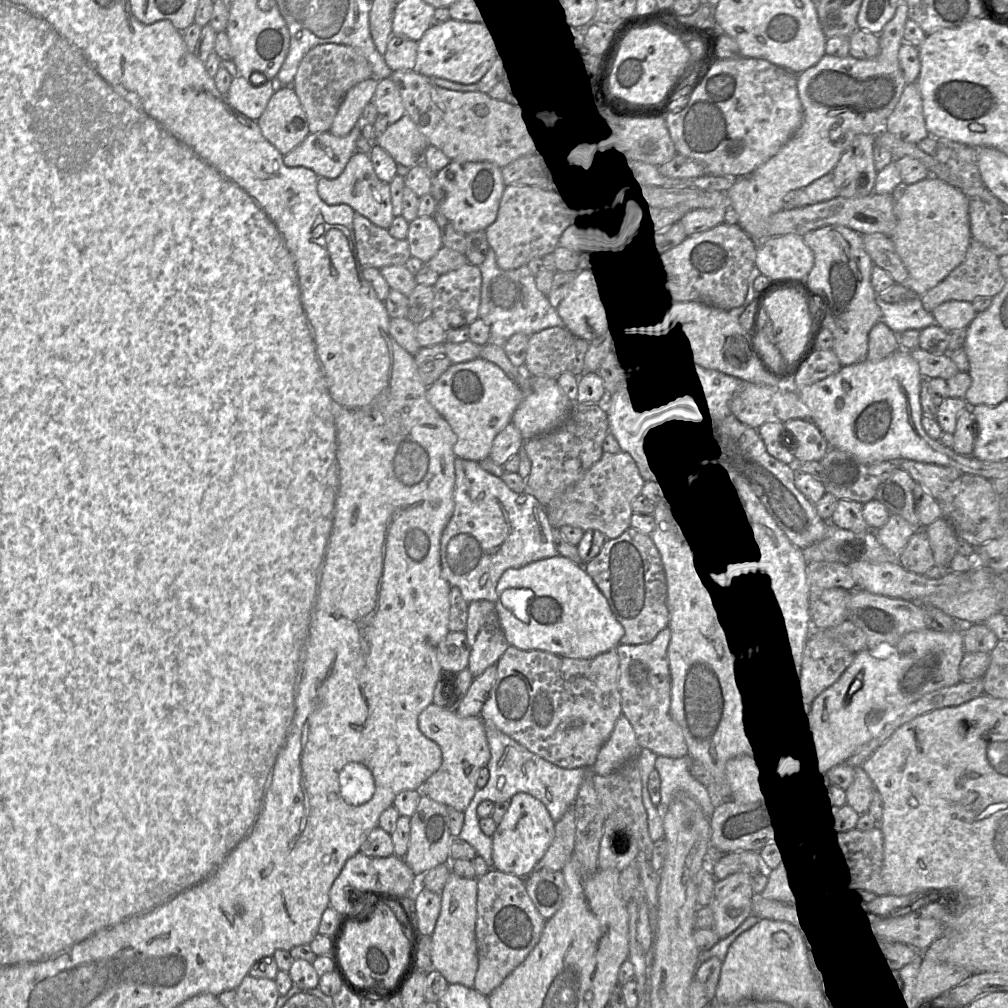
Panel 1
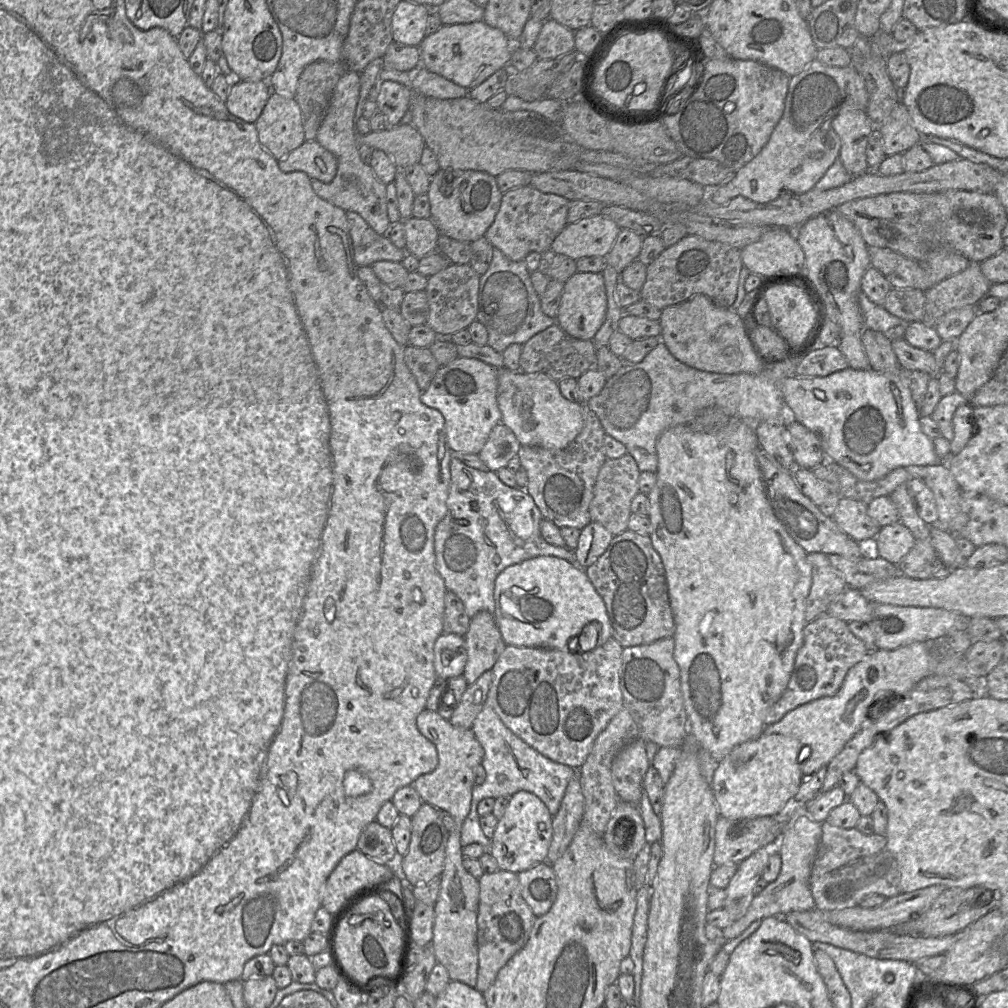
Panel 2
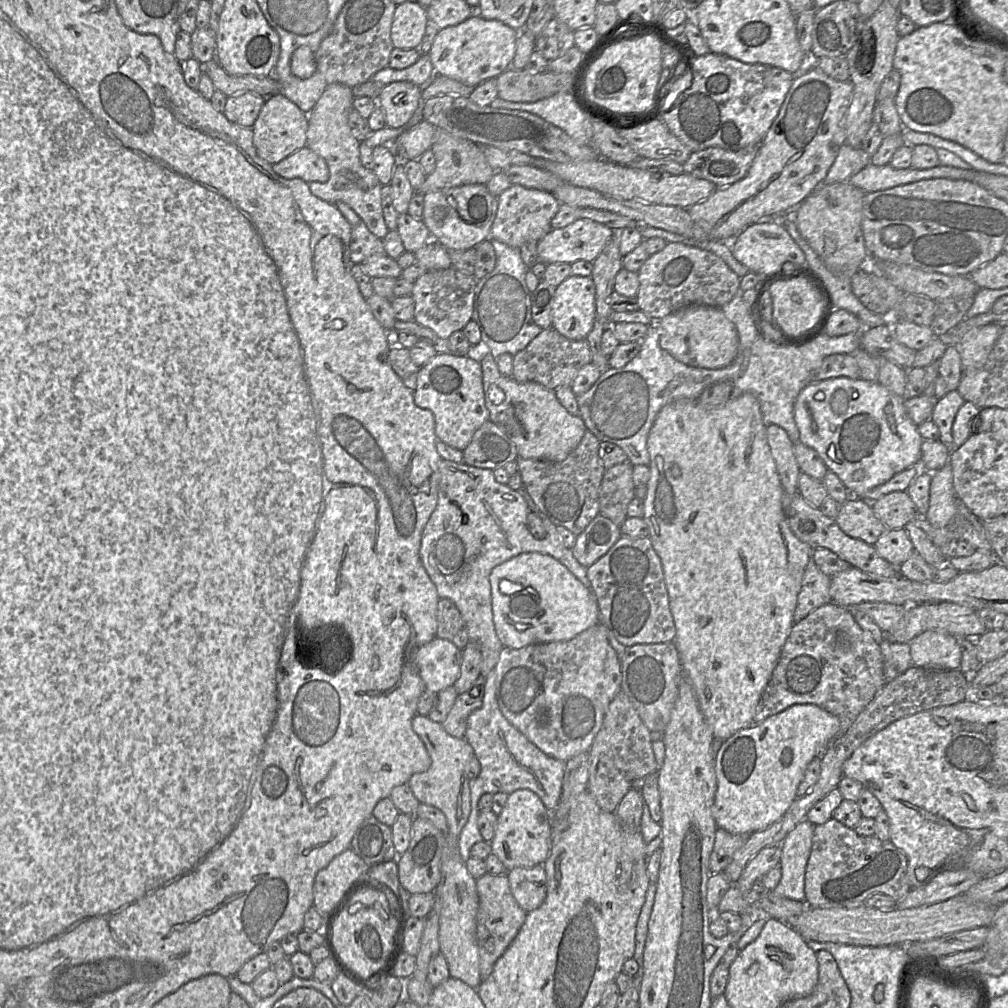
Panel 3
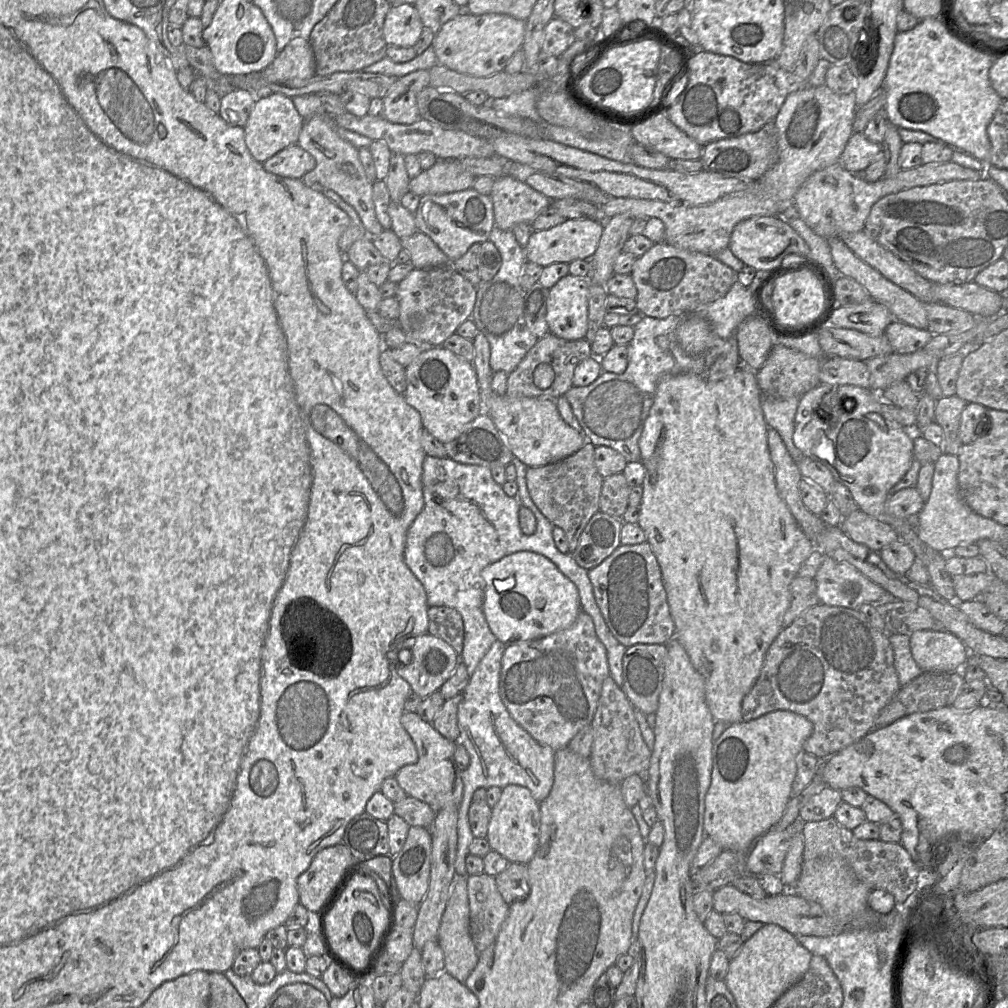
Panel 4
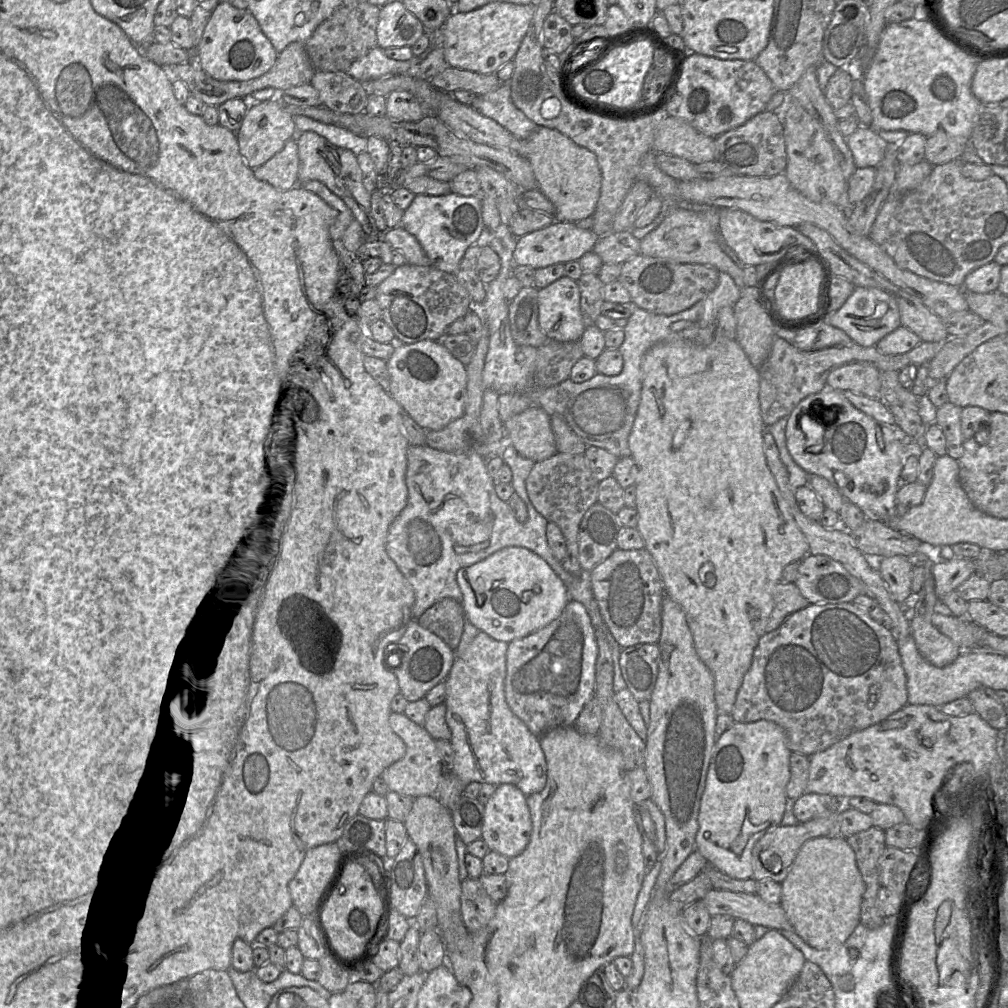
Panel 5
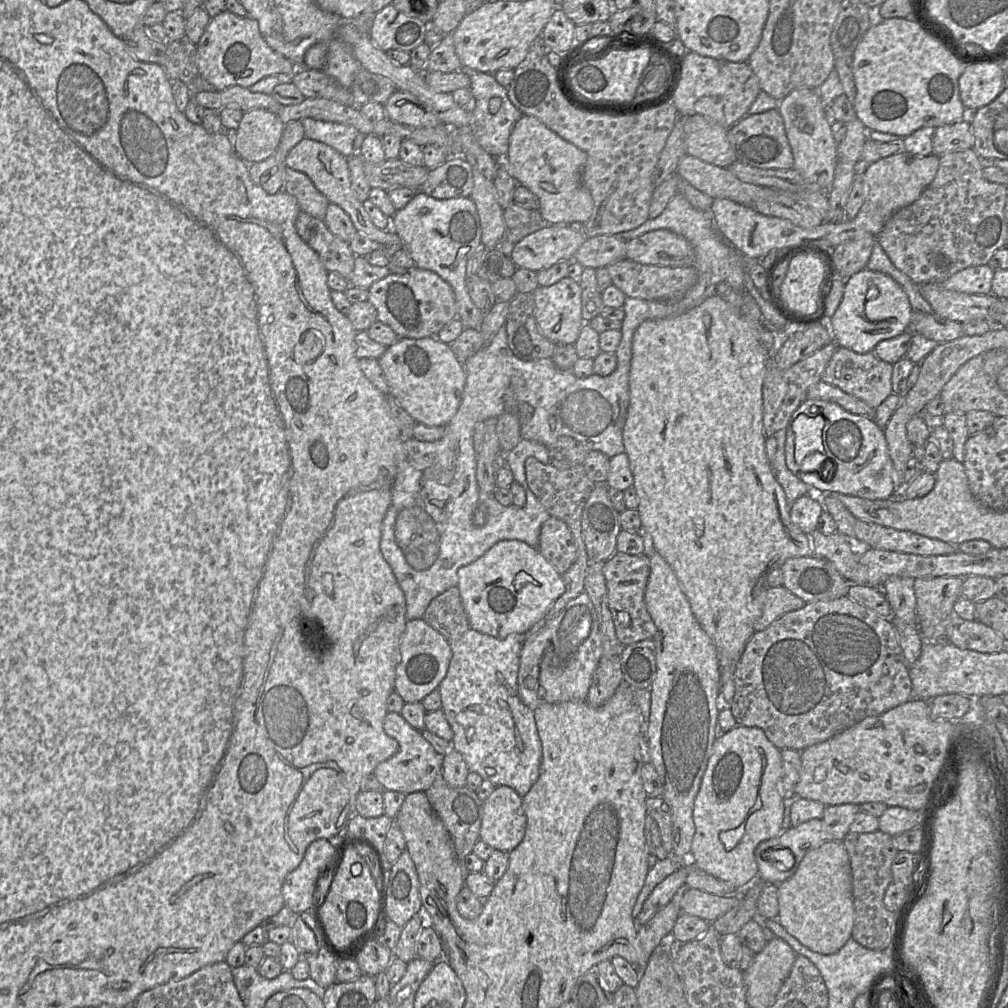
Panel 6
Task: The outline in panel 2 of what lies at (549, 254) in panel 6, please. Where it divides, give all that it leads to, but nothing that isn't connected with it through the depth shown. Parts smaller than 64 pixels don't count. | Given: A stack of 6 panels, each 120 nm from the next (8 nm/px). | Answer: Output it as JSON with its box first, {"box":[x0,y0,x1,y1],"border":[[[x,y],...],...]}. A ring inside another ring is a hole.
{"box":[550,215,621,260],"border":[[[595,215],[567,224],[551,244],[550,252],[578,260],[606,257],[621,228],[604,215]]]}

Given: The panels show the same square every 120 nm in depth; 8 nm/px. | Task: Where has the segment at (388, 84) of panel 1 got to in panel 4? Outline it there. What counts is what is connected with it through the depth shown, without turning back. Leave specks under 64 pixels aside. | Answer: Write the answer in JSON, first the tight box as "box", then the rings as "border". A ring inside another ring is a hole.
{"box":[383,69,429,124],"border":[[[420,69],[398,77],[383,100],[383,117],[395,124],[413,124],[422,119],[417,95],[429,85],[429,70]]]}

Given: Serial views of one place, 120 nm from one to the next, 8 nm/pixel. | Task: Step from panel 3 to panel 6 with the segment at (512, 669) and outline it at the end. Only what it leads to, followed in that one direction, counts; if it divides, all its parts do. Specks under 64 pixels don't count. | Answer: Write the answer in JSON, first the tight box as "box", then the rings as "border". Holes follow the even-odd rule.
{"box":[518,591,603,711],"border":[[[586,591],[568,602],[555,617],[546,619],[545,626],[534,636],[523,639],[518,672],[518,692],[522,702],[534,711],[545,703],[585,701],[592,676],[603,654],[598,628],[598,618],[594,605]]]}

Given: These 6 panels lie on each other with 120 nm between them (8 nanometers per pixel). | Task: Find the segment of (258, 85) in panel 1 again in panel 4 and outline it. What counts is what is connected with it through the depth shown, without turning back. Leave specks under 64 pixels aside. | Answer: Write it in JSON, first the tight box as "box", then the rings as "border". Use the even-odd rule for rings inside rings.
{"box":[219,89,256,127],"border":[[[235,89],[221,96],[219,116],[229,125],[244,127],[256,96],[246,89]]]}

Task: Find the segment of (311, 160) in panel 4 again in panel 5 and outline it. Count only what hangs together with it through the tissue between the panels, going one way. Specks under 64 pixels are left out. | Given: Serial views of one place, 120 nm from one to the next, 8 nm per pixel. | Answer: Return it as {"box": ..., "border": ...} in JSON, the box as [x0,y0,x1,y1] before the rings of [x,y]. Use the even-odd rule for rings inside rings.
{"box":[253,138,299,190],"border":[[[292,138],[267,162],[254,168],[253,173],[257,179],[279,190],[288,190],[299,184],[298,168],[298,144],[296,138]]]}

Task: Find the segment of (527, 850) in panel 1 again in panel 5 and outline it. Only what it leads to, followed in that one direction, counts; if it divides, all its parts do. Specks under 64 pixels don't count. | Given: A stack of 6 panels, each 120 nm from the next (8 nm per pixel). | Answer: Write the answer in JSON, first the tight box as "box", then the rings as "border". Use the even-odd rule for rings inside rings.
{"box":[481,784,532,859],"border":[[[502,784],[484,805],[485,816],[481,839],[491,851],[508,859],[521,854],[527,847],[532,833],[532,819],[527,805],[527,796],[512,784]]]}

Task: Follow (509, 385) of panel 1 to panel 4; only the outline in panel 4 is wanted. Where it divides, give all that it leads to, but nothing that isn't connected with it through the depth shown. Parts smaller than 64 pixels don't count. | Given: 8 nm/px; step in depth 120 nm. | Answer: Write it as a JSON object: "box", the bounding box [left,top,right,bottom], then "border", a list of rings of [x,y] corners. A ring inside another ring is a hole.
{"box":[406,346,483,442],"border":[[[443,346],[422,350],[406,369],[406,402],[415,408],[424,429],[440,442],[455,440],[477,416],[483,413],[477,373],[472,362],[454,354]]]}

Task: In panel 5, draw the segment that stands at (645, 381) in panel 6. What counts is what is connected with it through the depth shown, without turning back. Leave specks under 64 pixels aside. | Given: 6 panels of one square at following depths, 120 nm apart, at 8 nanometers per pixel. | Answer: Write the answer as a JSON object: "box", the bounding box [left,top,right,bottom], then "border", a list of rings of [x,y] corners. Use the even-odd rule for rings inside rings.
{"box":[628,331,809,714],"border":[[[715,331],[714,340],[709,345],[706,346],[697,345],[691,342],[684,342],[684,341],[659,343],[653,346],[645,354],[642,360],[641,368],[642,368],[641,399],[637,410],[636,418],[628,439],[629,448],[631,450],[631,458],[634,460],[637,468],[637,475],[635,477],[635,484],[634,484],[634,486],[636,486],[636,503],[637,503],[637,512],[638,512],[637,529],[645,541],[645,549],[647,549],[647,551],[651,554],[656,564],[656,567],[659,571],[662,583],[665,588],[666,596],[670,597],[682,608],[686,617],[688,627],[693,637],[696,653],[700,658],[700,660],[706,665],[706,667],[710,670],[710,672],[714,677],[715,701],[718,708],[718,714],[719,713],[731,714],[734,708],[738,691],[742,685],[744,676],[751,667],[754,650],[758,644],[760,637],[766,633],[765,628],[774,608],[773,590],[775,586],[781,581],[783,569],[787,565],[793,562],[800,562],[809,553],[809,544],[804,534],[797,526],[796,521],[794,520],[792,514],[790,513],[788,505],[784,500],[784,498],[782,497],[778,489],[778,486],[776,484],[775,478],[767,465],[766,457],[764,454],[764,433],[768,427],[766,427],[763,422],[761,409],[760,409],[759,370],[758,368],[754,367],[751,364],[751,362],[749,361],[748,357],[746,356],[745,352],[740,347],[736,339],[729,340],[723,337],[716,337],[716,331]]]}

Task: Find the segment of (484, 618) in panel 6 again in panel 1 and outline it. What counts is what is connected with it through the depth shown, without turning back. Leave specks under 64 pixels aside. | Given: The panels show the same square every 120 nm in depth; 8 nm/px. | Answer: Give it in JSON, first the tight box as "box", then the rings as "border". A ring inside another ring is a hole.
{"box":[496,555,625,659],"border":[[[557,555],[532,562],[521,568],[507,569],[497,587],[496,610],[510,646],[521,650],[542,650],[574,659],[590,659],[617,648],[625,634],[607,599],[584,569],[570,559]]]}

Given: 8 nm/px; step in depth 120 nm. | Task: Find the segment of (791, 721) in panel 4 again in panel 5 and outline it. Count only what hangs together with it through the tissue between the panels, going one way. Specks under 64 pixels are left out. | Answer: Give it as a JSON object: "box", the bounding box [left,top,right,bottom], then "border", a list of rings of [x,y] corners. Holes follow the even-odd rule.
{"box":[696,720,791,880],"border":[[[768,720],[734,722],[717,738],[701,799],[699,830],[696,835],[696,849],[707,860],[709,867],[738,880],[753,877],[753,847],[767,832],[781,825],[786,811],[786,786],[790,779],[791,753],[784,730]]]}

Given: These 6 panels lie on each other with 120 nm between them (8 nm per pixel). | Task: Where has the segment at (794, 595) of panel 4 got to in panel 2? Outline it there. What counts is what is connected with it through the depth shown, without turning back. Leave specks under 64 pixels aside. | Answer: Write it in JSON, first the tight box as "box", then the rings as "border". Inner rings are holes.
{"box":[805,552,847,621],"border":[[[822,552],[809,553],[812,583],[806,599],[805,621],[813,621],[826,613],[830,603],[847,588],[843,574],[831,564]]]}

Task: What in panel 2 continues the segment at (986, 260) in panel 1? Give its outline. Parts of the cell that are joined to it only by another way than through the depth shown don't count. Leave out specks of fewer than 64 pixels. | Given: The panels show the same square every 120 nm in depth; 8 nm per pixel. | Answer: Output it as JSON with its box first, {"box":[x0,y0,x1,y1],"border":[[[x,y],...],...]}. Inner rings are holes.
{"box":[921,262,991,328],"border":[[[970,262],[963,271],[925,291],[924,316],[921,322],[936,328],[942,317],[952,309],[976,306],[991,287],[980,263]]]}

